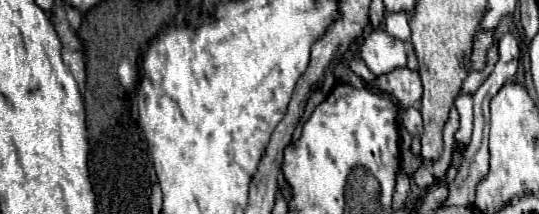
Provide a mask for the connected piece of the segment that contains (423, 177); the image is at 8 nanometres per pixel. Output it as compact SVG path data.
M418 167L418 169L414 171L414 181L416 181L418 187L428 189L428 187L432 185L432 181L434 181L434 175L432 175L426 167Z

